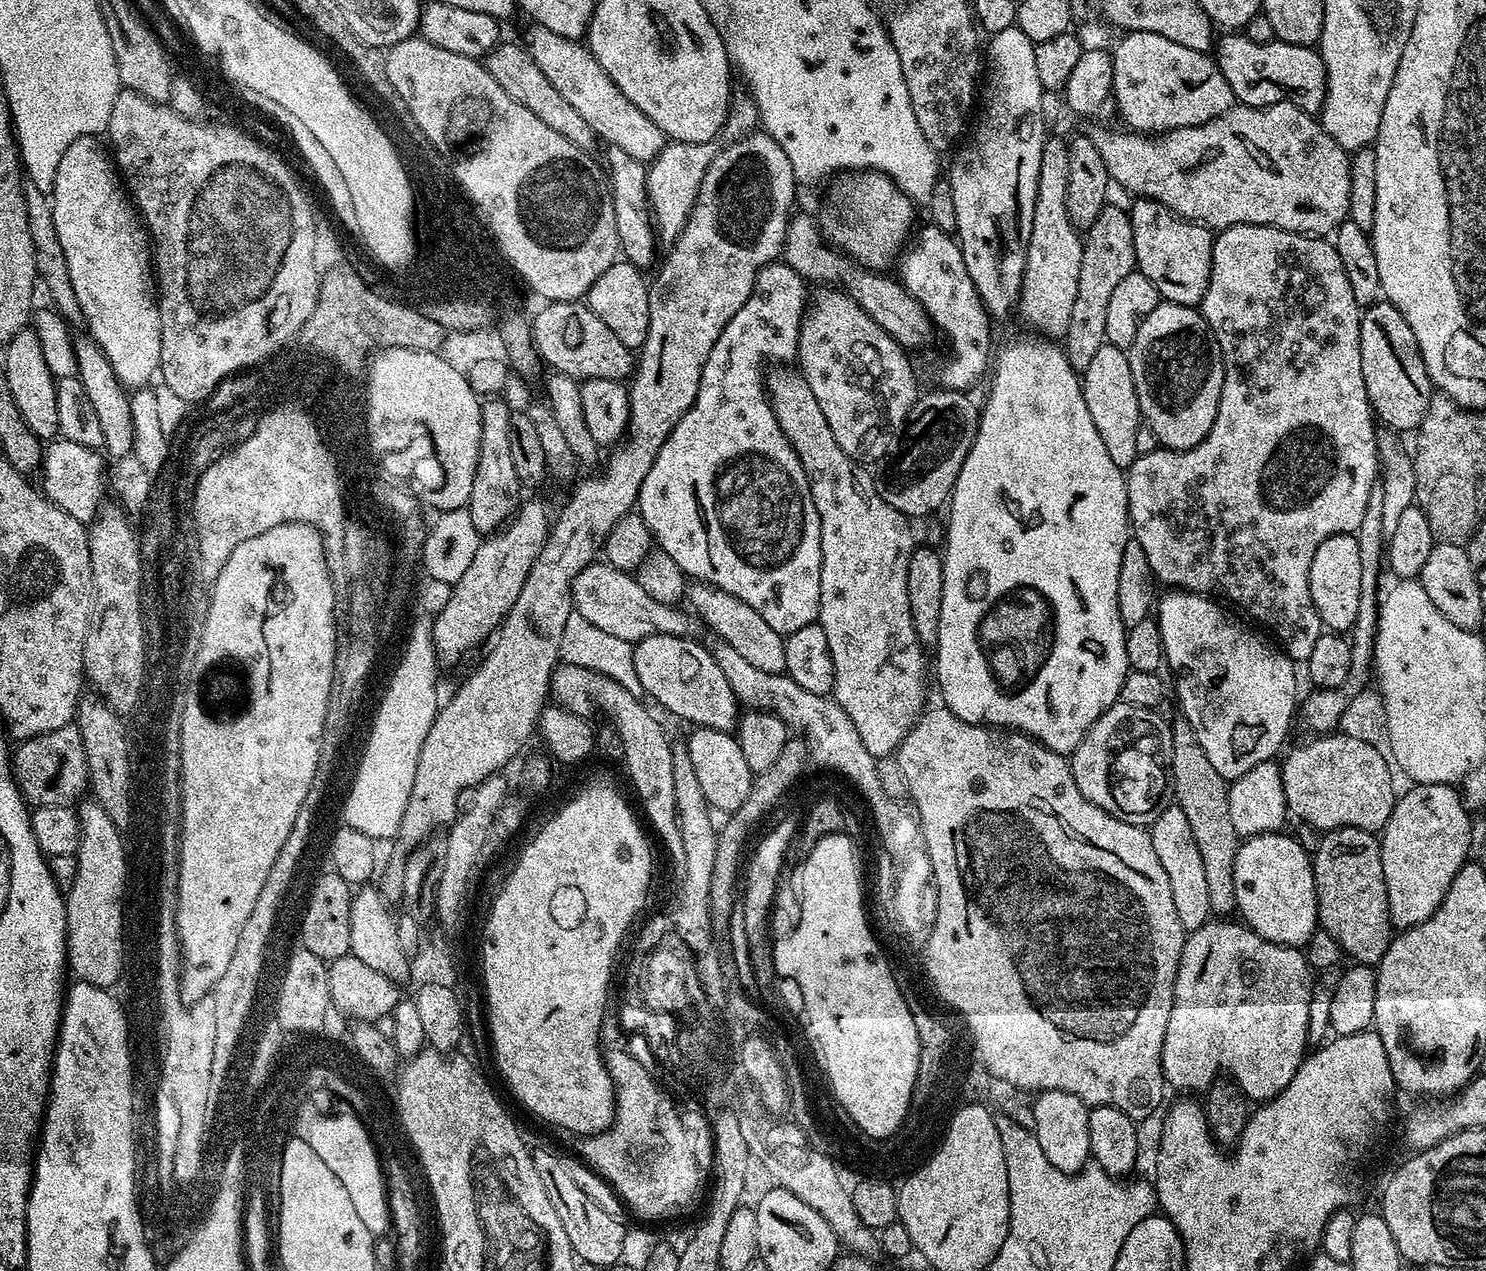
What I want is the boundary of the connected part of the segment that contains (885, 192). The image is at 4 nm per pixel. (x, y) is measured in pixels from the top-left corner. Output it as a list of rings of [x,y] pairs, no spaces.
[[[856,170],[851,174],[837,175],[833,180],[836,181],[832,184],[832,201],[818,215],[824,239],[863,267],[871,270],[888,270],[891,264],[893,267],[909,243],[908,235],[912,232],[912,219],[918,212],[917,205],[884,172]]]

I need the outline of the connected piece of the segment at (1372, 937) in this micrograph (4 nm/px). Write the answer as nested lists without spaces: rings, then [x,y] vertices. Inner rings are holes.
[[[1333,828],[1320,837],[1320,844],[1311,853],[1312,873],[1316,887],[1316,914],[1319,927],[1334,942],[1338,942],[1341,953],[1358,964],[1379,965],[1394,939],[1394,929],[1390,918],[1390,898],[1386,890],[1386,874],[1382,874],[1382,854],[1380,841],[1373,833],[1357,828]]]

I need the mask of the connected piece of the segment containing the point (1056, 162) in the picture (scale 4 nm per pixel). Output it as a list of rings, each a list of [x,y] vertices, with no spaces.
[[[1049,135],[1042,146],[1042,162],[1038,162],[1038,190],[1034,198],[1034,222],[1030,230],[1030,242],[1026,250],[1026,266],[1022,274],[1022,286],[1018,312],[1044,338],[1062,338],[1070,326],[1070,314],[1074,310],[1074,298],[1078,298],[1078,273],[1082,271],[1084,242],[1081,233],[1070,222],[1066,210],[1066,186],[1070,178],[1070,150],[1065,137]]]

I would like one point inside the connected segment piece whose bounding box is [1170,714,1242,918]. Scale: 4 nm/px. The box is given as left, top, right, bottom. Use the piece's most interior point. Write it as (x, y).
(1201, 793)

